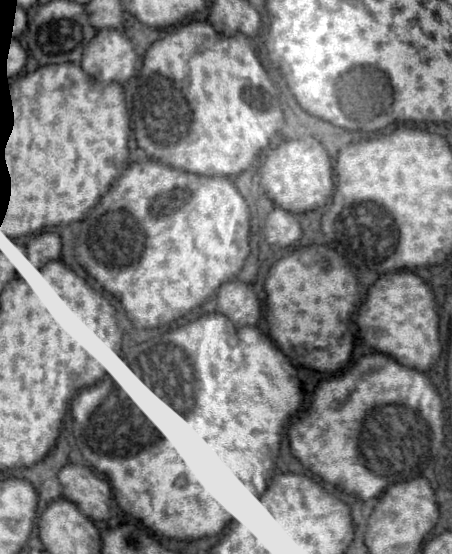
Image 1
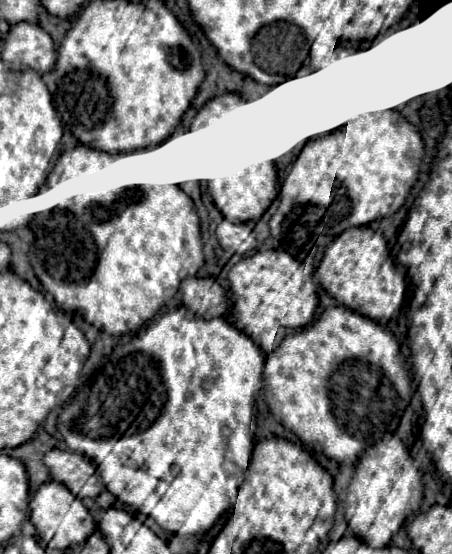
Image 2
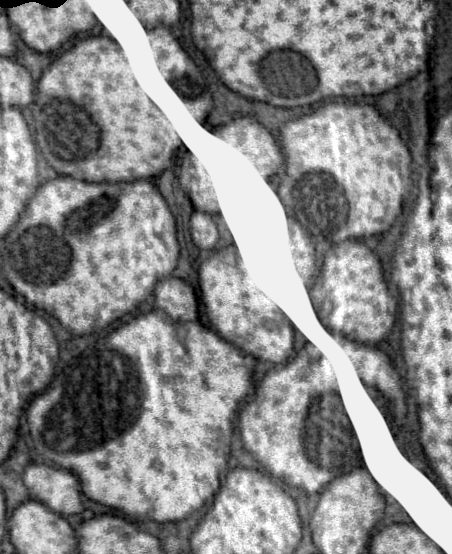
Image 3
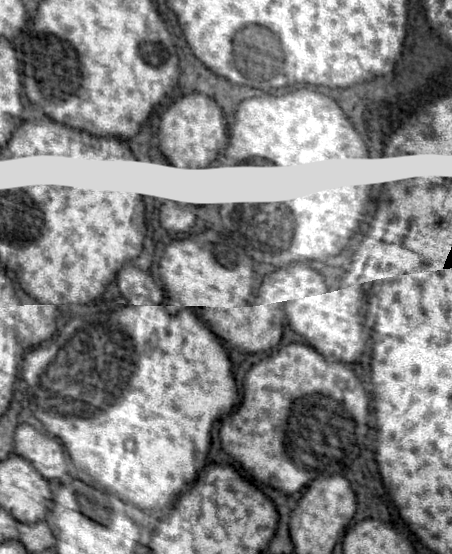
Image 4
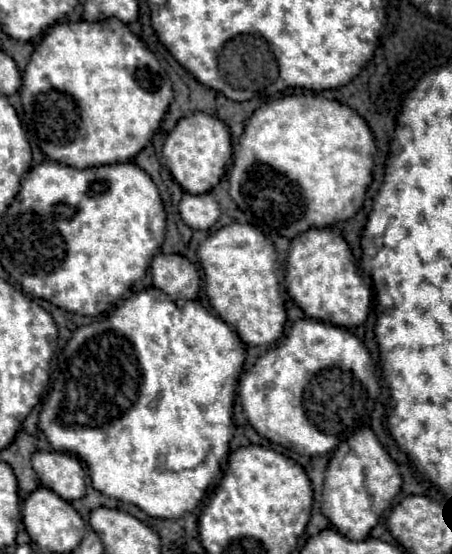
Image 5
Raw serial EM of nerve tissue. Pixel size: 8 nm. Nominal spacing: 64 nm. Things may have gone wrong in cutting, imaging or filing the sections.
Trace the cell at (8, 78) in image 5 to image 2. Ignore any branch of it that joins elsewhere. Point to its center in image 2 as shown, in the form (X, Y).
(28, 44)

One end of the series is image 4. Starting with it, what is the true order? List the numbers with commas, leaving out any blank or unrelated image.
4, 1, 3, 2, 5

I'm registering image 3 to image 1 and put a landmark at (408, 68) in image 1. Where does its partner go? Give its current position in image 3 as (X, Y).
(326, 50)

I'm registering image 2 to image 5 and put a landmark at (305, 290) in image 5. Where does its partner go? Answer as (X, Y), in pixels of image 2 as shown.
(341, 280)

